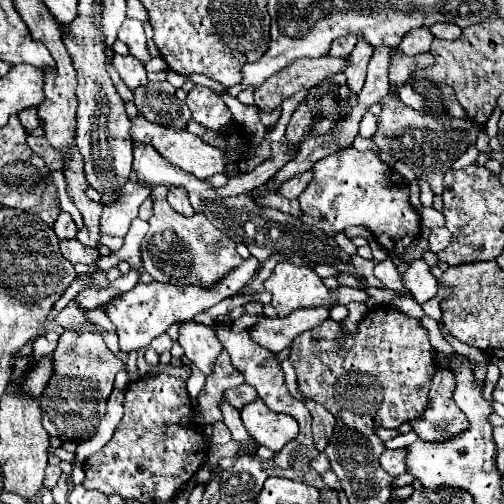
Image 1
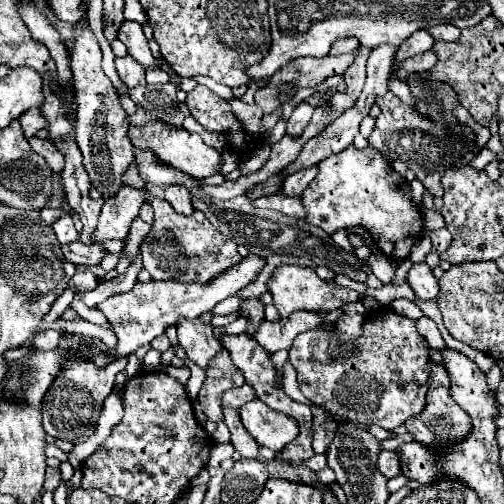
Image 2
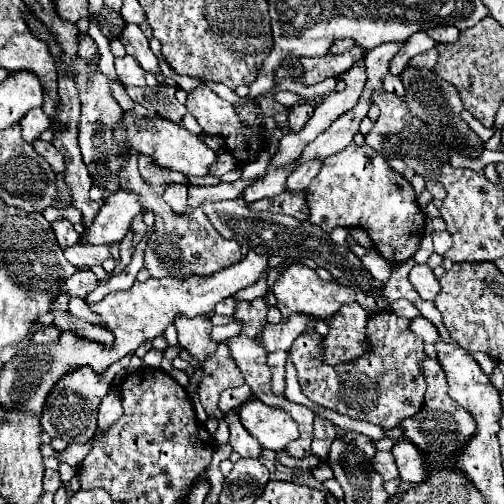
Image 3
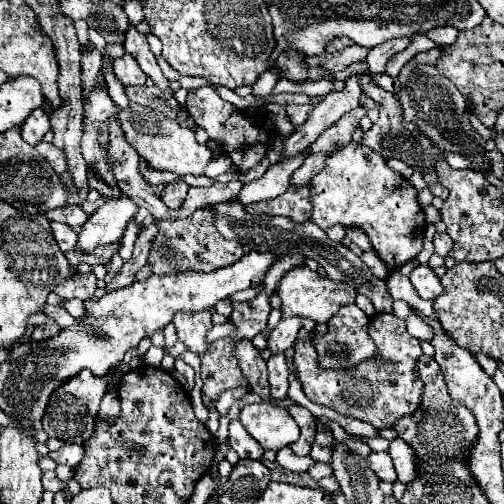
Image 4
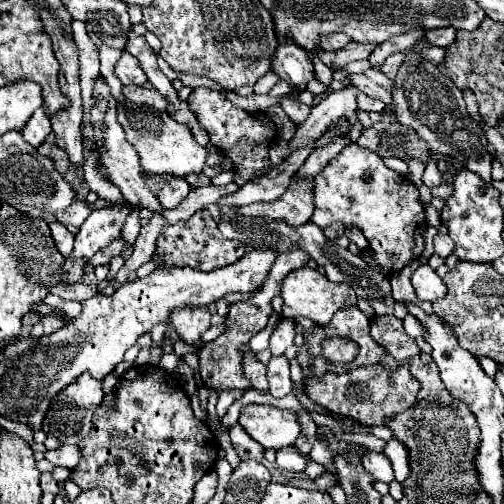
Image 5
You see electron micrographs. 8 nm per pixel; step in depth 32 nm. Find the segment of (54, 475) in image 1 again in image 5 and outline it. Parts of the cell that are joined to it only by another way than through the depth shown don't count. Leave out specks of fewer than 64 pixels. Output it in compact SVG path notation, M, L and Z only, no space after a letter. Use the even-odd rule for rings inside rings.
M44 472L44 474L40 476L40 480L42 480L40 484L42 484L42 490L44 490L44 492L52 492L52 494L58 494L58 492L62 490L62 484L54 480L52 472Z

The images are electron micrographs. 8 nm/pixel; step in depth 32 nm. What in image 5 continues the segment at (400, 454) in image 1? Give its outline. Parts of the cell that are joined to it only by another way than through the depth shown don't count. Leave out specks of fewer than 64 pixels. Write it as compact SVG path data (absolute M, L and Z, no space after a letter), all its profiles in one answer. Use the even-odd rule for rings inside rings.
M368 452L362 458L362 464L366 468L366 472L372 472L372 476L376 476L376 480L390 484L394 480L394 470L392 470L392 462L388 460L388 456L384 456L382 452Z

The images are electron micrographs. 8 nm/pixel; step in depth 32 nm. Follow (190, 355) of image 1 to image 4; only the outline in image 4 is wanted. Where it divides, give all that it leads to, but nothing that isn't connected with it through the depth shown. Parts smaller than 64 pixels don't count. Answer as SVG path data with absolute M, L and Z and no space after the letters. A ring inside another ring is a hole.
M178 312L172 320L178 332L178 340L186 344L186 348L198 356L210 350L210 342L206 340L206 334L212 328L210 312L200 312L196 316L188 316L184 312Z

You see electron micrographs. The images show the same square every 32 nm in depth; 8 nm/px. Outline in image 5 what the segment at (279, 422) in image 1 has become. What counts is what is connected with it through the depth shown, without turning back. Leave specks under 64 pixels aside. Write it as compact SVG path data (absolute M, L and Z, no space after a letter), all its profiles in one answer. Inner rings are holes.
M248 404L242 408L238 422L264 448L280 450L284 446L292 446L300 436L296 416L290 410L280 410L274 406Z

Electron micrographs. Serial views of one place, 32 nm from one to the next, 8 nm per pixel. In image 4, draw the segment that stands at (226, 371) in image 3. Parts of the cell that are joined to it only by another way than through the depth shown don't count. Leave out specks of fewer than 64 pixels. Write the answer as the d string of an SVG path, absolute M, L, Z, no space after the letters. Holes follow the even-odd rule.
M218 340L212 344L212 352L206 352L202 356L202 382L202 402L206 408L210 408L218 400L220 392L246 384L232 354L230 342L222 346L222 342Z

